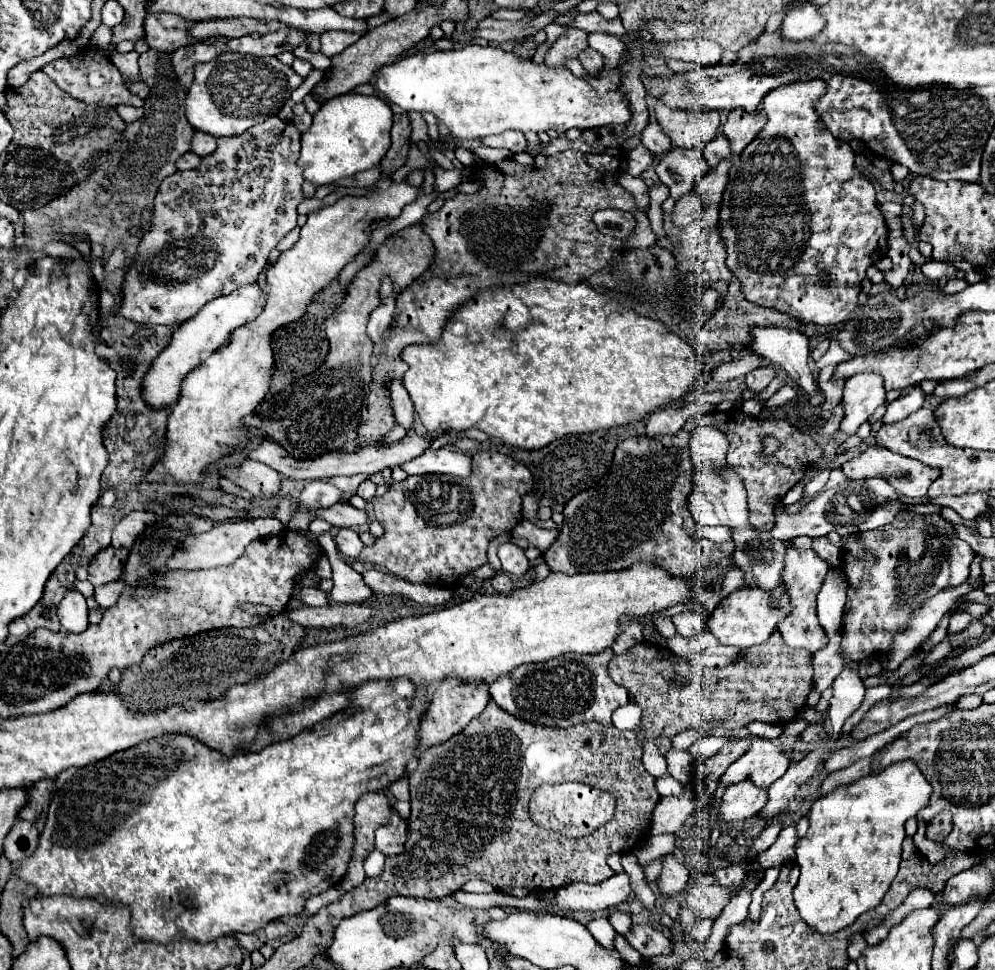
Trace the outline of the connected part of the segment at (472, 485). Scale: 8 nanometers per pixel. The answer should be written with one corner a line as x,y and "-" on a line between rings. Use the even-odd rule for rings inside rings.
491,451
477,453
477,471
473,471
469,479
449,475
409,475
401,483
393,483
389,491
375,501
375,519
383,525
385,533
371,547
363,547
359,561
383,565
409,583
455,589
461,585
459,581
463,575
487,563
489,543
521,521
521,499
531,489
533,477
525,465
503,453

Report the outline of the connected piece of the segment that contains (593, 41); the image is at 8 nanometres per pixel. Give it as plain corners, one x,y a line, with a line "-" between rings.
599,31
599,33
589,33
587,41
589,41
591,49
599,51
605,57
605,67
601,72
601,76
606,76
612,69
615,69
619,65
621,57
625,53
625,43
619,37
611,35
611,33

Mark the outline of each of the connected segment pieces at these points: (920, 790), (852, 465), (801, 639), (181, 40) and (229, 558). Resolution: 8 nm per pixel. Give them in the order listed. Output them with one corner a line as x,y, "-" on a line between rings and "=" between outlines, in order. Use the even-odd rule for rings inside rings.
905,759
813,801
809,831
795,847
801,877
793,895
807,925
819,933
835,933
881,903
901,863
905,821
927,807
931,793
933,787
919,767
=
877,445
867,447
863,453
853,457
851,461
845,461
841,465
841,471
847,479
859,479
859,481
865,481
865,479
871,479
871,477
885,479
887,483
891,483
897,489
897,493
901,493
905,497
925,497
931,481
937,479
937,471
933,471
931,467
925,467
917,459
903,457
899,453
893,453
893,451
889,451
885,447
877,447
=
789,547
787,549
787,559
785,559
785,571
783,571
783,587
785,593
789,595
789,605
791,605
791,613
777,625
777,629
783,635
783,641
789,647
797,647
797,649
807,649
811,653
819,651
821,647
825,647
827,637
823,627
819,625
817,619
817,609
815,609
815,597
823,585
823,579
829,571
827,561
823,561
813,549
795,549
=
147,15
145,17
145,37
153,49
175,51
183,45
196,43
187,33
189,29
187,19
177,19
175,15
=
273,517
219,523
211,531
195,535
193,539
189,539
189,543
185,543
185,549
181,551
181,555
177,555
177,559
173,559
173,563
169,563
169,567
177,567
177,569
205,569
205,567
229,565
235,559
239,559
239,555
245,551
245,547
253,539
263,539
263,537
269,537
269,535
277,535
277,533
281,533
281,529
283,529
281,521
273,519

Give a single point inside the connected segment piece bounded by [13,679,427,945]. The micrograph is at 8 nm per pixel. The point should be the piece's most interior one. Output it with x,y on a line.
198,846

